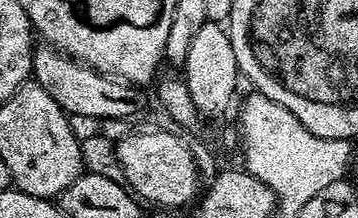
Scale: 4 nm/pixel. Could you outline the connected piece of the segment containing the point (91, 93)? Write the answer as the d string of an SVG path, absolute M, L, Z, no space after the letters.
M38 45L34 48L33 82L42 87L60 105L67 116L83 115L86 119L127 119L136 114L142 107L142 95L137 86L123 80L103 75L87 63L79 63L62 51L49 45Z

